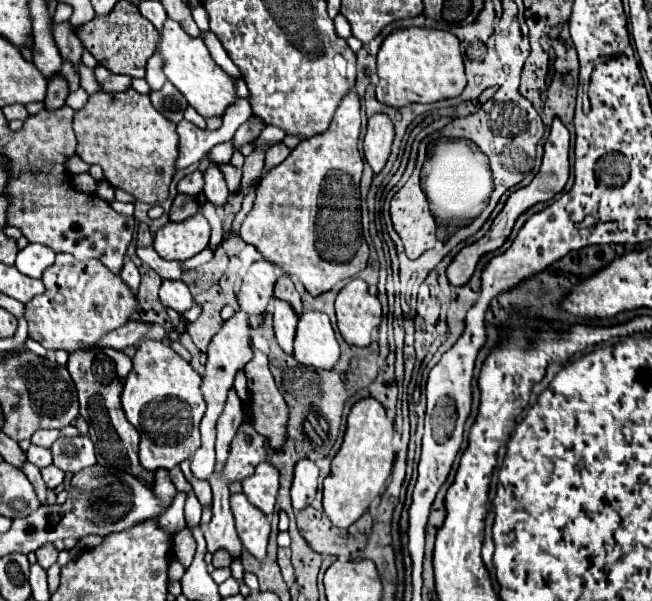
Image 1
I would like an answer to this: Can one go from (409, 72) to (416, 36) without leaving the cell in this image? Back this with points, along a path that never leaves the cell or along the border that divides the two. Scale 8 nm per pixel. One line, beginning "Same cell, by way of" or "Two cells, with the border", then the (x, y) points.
Same cell, by way of (422, 57)

